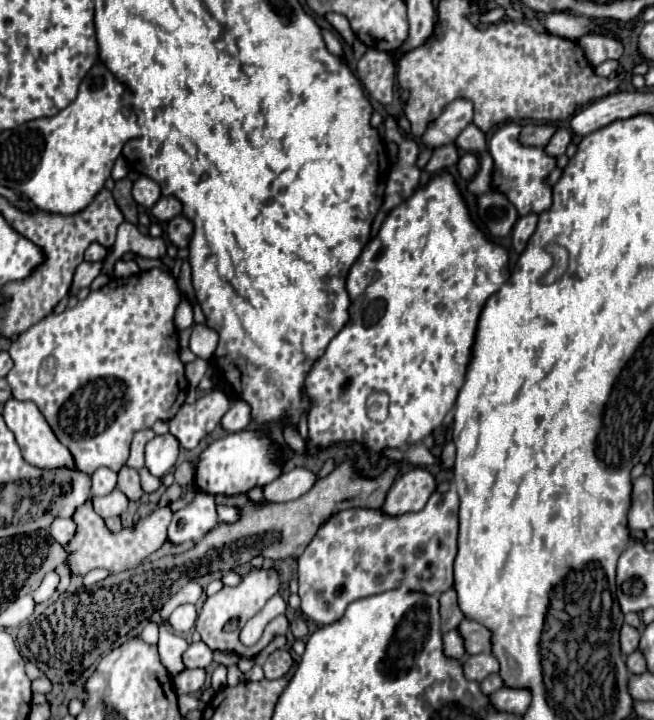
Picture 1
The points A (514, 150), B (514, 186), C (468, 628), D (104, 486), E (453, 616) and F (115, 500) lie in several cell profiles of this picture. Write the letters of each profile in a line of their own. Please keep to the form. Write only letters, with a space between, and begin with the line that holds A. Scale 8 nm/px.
A B
C
D
E
F

